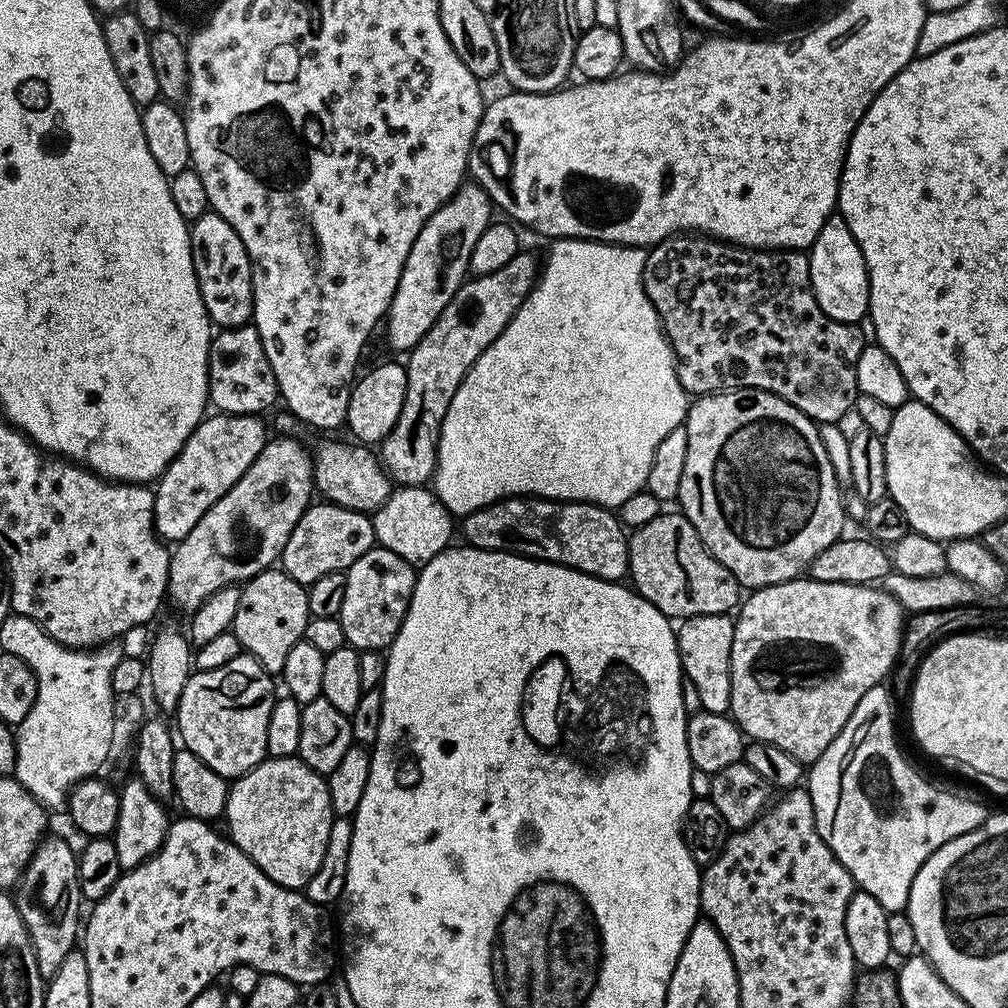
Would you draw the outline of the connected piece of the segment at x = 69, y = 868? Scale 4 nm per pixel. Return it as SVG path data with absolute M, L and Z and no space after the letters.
M45 835L41 839L40 845L32 851L28 865L25 866L24 873L14 888L16 909L28 931L28 937L34 950L34 958L38 962L38 974L46 982L51 980L54 974L58 974L58 966L62 966L66 954L70 954L77 947L78 937L82 932L82 912L80 916L82 897L78 882L78 870L76 869L78 856L74 848L72 852L71 846L62 837L52 835Z

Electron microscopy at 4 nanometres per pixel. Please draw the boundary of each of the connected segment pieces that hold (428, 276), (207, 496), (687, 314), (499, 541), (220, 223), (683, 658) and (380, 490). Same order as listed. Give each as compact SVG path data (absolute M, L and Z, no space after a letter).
M475 182L461 184L459 190L422 226L406 266L398 278L394 298L386 313L388 324L388 344L396 352L407 353L438 322L438 314L446 310L450 298L460 289L469 275L470 254L474 254L474 245L482 238L482 230L493 223L494 205L486 190Z
M208 414L200 421L190 438L186 438L180 453L154 484L154 527L161 540L177 542L186 538L202 514L206 514L206 510L210 510L210 506L250 470L254 458L262 454L270 439L270 433L260 420L263 419L259 415Z
M677 234L647 249L644 257L644 289L646 298L650 298L658 314L660 324L664 328L664 335L668 337L668 343L672 345L672 353L676 355L678 382L682 382L689 397L709 396L711 392L723 392L729 388L757 388L781 396L783 400L790 402L790 406L802 410L802 414L806 414L811 420L820 424L835 424L843 421L843 416L853 411L858 395L856 391L858 354L862 354L866 343L863 327L831 320L822 310L822 306L818 306L810 282L808 257L803 251L741 248L703 234Z
M509 496L507 500L500 500L497 504L491 504L480 508L477 512L471 512L469 516L463 517L464 536L473 548L491 548L493 550L508 550L518 552L522 556L530 556L534 560L549 560L551 564L561 564L567 568L577 568L579 572L585 572L596 576L600 580L623 581L629 575L628 570L628 536L626 529L620 522L620 517L615 511L601 508L599 504L581 504L579 502L561 502L559 500L541 500L530 496Z
M209 210L202 218L191 221L194 274L208 311L208 319L217 329L242 328L252 318L252 263L242 246L242 238L234 234L234 226L218 213Z
M706 614L690 616L679 625L676 645L680 651L680 667L685 677L694 682L705 712L727 713L732 706L730 650L734 642L734 620L731 615Z
M328 440L320 449L315 449L312 458L314 488L319 495L320 492L324 495L321 497L327 503L336 504L346 510L374 514L384 505L386 498L390 498L394 484L384 471L379 455L371 447L352 444Z

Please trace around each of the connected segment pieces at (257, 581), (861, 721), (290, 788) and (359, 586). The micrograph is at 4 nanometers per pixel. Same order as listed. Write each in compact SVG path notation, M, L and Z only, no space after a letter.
M273 566L266 572L259 572L240 588L238 614L234 614L230 630L247 655L254 657L270 674L280 674L290 649L303 640L309 619L307 587Z
M887 687L866 690L838 738L806 776L818 834L846 866L853 885L878 898L889 913L907 909L910 886L934 850L982 826L990 815L978 801L935 788L908 765L896 745L892 704L894 696Z
M299 755L266 758L244 776L231 781L223 816L229 820L228 836L232 843L237 844L275 884L283 888L307 889L310 878L314 878L318 866L322 866L334 819L328 781L321 773L310 770Z
M373 546L369 552L362 554L362 558L358 558L358 562L354 562L346 570L346 598L342 598L342 610L339 614L345 641L351 647L365 652L387 650L406 618L417 575L417 569L413 565L407 564L405 560L398 558L398 554L385 548Z

